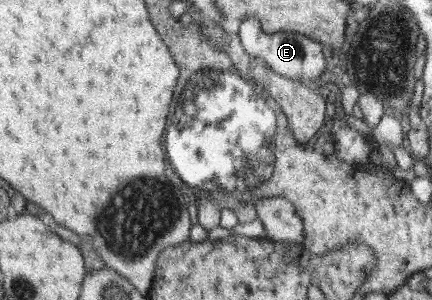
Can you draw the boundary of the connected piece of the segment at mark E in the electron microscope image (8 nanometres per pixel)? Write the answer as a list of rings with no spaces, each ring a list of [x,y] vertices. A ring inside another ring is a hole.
[[[247,17],[241,21],[239,32],[242,48],[255,59],[263,59],[276,73],[281,76],[301,81],[309,82],[321,76],[327,66],[323,55],[323,46],[309,36],[303,36],[298,32],[275,32],[273,34],[262,31],[260,22],[255,17]]]

